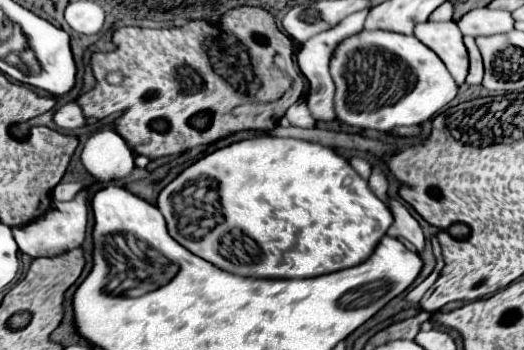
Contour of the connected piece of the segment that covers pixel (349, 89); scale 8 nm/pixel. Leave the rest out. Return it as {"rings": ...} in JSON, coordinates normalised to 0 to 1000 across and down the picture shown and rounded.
{"rings":[[[689,86],[635,149],[628,206],[639,234],[639,326],[662,360],[742,377],[754,360],[807,354],[872,269],[849,183],[792,103],[735,86]]]}

